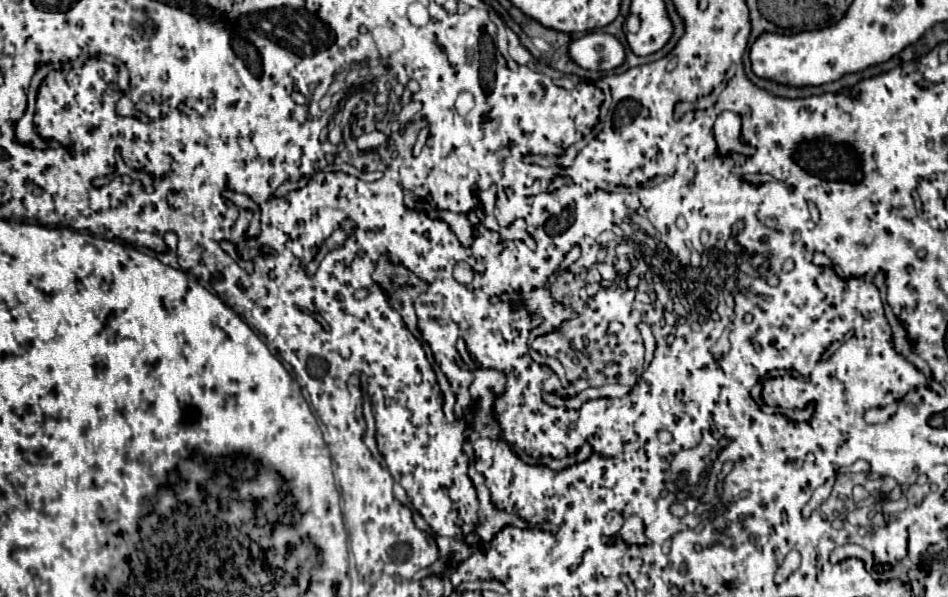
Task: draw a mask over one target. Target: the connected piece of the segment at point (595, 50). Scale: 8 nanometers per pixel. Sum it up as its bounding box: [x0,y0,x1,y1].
[569,32,625,72]

